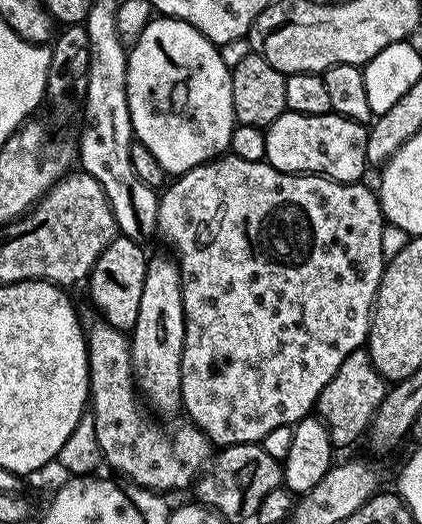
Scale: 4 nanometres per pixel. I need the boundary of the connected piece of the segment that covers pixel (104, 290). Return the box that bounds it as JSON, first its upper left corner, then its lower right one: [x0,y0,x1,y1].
[85,236,148,332]

